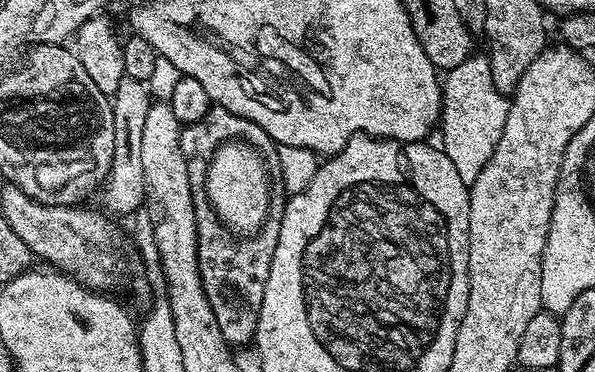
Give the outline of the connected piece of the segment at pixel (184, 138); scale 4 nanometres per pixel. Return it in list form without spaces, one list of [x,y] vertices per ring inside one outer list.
[[[210,108],[203,120],[194,122],[182,129],[180,147],[183,148],[187,160],[187,172],[193,189],[195,204],[195,220],[197,221],[197,255],[199,256],[199,272],[205,285],[205,295],[209,297],[211,308],[215,312],[215,320],[223,332],[230,347],[238,348],[244,342],[252,343],[257,336],[257,314],[262,308],[262,294],[253,286],[260,283],[269,270],[269,259],[273,257],[273,249],[263,242],[243,240],[243,243],[232,242],[228,238],[226,227],[222,225],[212,206],[209,205],[208,193],[205,190],[205,176],[211,157],[222,143],[244,140],[255,148],[266,163],[277,161],[278,147],[272,138],[263,132],[259,124],[242,114],[232,114],[224,108]]]

